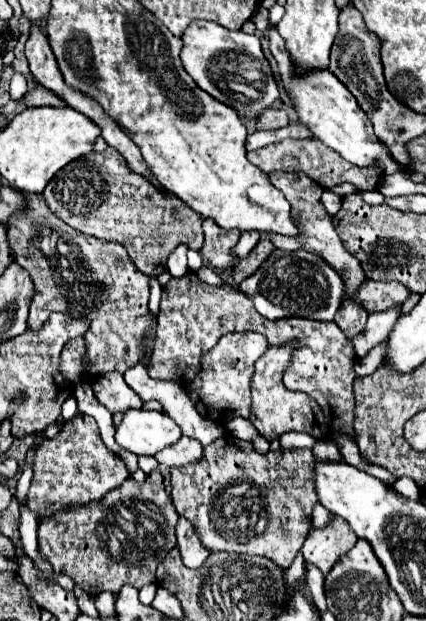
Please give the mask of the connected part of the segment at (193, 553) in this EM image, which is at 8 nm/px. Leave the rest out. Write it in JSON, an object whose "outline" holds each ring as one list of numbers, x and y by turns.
{"outline":[[179,516,179,524,177,524,177,548,181,552,183,564,187,568,199,568,205,564,207,556,211,554,199,540,199,536,195,534,195,528,191,526,191,522,183,516]]}

